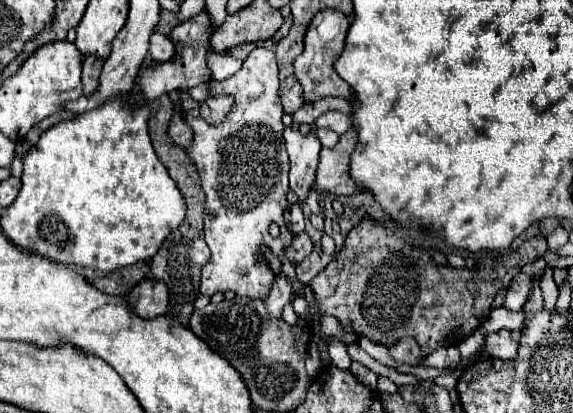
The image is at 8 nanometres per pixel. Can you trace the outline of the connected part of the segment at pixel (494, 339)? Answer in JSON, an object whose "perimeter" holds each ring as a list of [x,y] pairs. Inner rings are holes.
{"perimeter":[[[499,330],[495,334],[487,334],[485,348],[487,348],[489,356],[493,356],[493,358],[513,360],[517,354],[519,336],[521,336],[519,332],[511,332],[511,330]]]}

